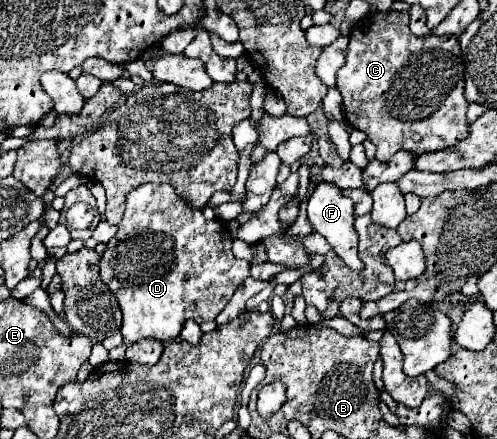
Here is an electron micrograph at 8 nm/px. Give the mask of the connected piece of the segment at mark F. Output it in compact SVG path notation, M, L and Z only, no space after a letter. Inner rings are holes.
M320 182L314 192L308 198L308 220L314 226L318 234L326 238L326 242L332 246L332 250L344 260L344 264L350 270L360 270L364 268L362 260L358 258L358 234L354 230L354 202L342 194L342 190L334 182Z

